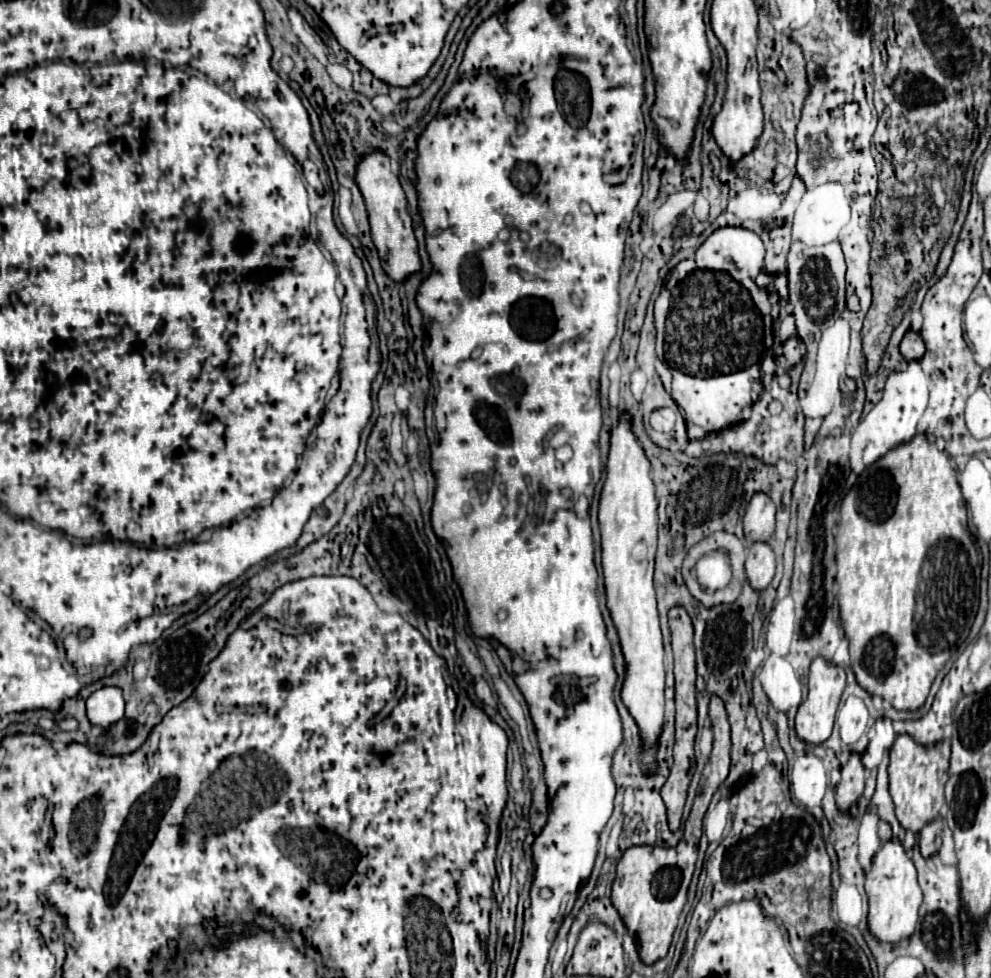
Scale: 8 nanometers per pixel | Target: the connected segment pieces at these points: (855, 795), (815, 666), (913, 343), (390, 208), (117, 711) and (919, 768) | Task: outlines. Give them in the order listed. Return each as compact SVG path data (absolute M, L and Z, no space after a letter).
M850 754L848 762L842 768L842 778L836 786L836 804L840 810L848 810L864 792L866 768L860 754Z
M818 656L812 660L810 666L810 678L808 678L808 698L800 704L796 714L796 734L800 740L806 740L810 744L824 742L834 726L834 714L840 704L840 696L846 688L846 672L840 666L830 664L826 658Z
M908 330L908 334L900 342L900 352L906 360L920 360L924 356L924 340L918 332Z
M372 152L362 158L356 172L356 184L364 196L370 226L372 226L372 240L378 248L382 268L388 270L388 276L394 282L404 282L408 276L422 270L420 256L418 256L418 242L412 228L412 218L408 214L406 194L400 186L398 176L390 170L390 158L382 152Z
M104 686L86 700L86 708L92 726L100 726L100 730L108 730L112 722L120 722L120 718L124 718L122 690Z
M910 734L896 736L890 752L890 794L896 806L896 816L906 830L920 832L924 824L940 814L944 804L944 784L948 780L950 744L940 740L932 746L920 746Z

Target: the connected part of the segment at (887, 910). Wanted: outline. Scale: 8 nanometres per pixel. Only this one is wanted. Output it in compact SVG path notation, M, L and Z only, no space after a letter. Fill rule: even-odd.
M896 838L886 840L874 854L872 866L866 874L866 894L870 898L868 926L878 940L898 944L902 938L908 938L914 932L918 908L922 904L922 890L916 880L916 866L906 854L906 848Z

